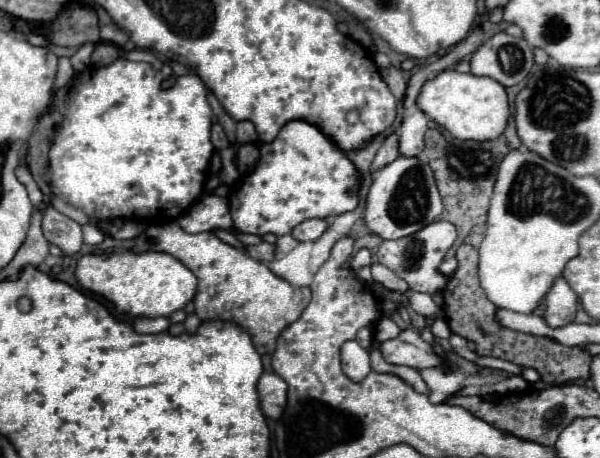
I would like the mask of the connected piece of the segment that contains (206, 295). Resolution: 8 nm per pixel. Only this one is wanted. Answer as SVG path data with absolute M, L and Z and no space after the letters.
M176 223L152 225L144 235L136 239L130 251L162 251L174 255L180 263L184 263L198 277L194 307L200 321L228 321L242 327L250 335L260 355L272 353L276 349L276 337L280 335L280 331L288 323L296 321L310 303L308 287L294 287L288 281L278 279L268 269L268 265L252 259L242 249L222 243L214 233L190 235L182 231Z

